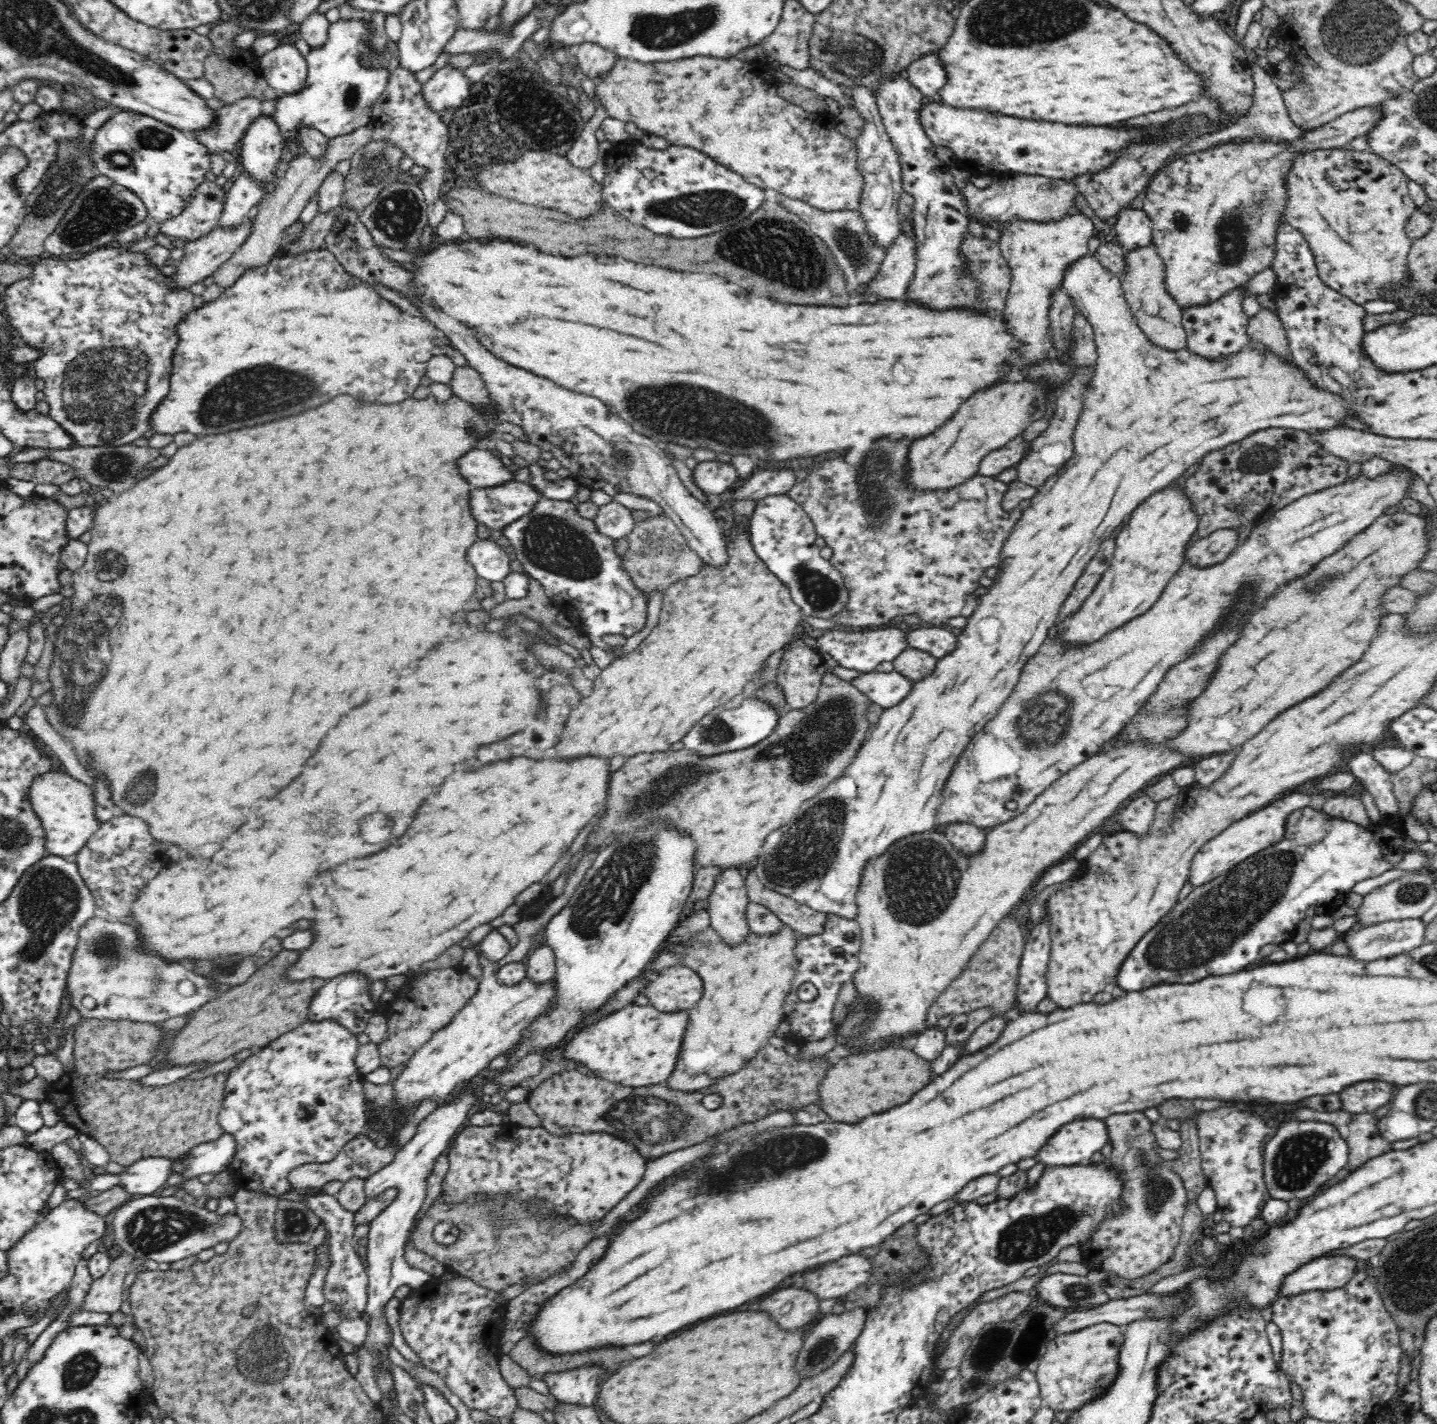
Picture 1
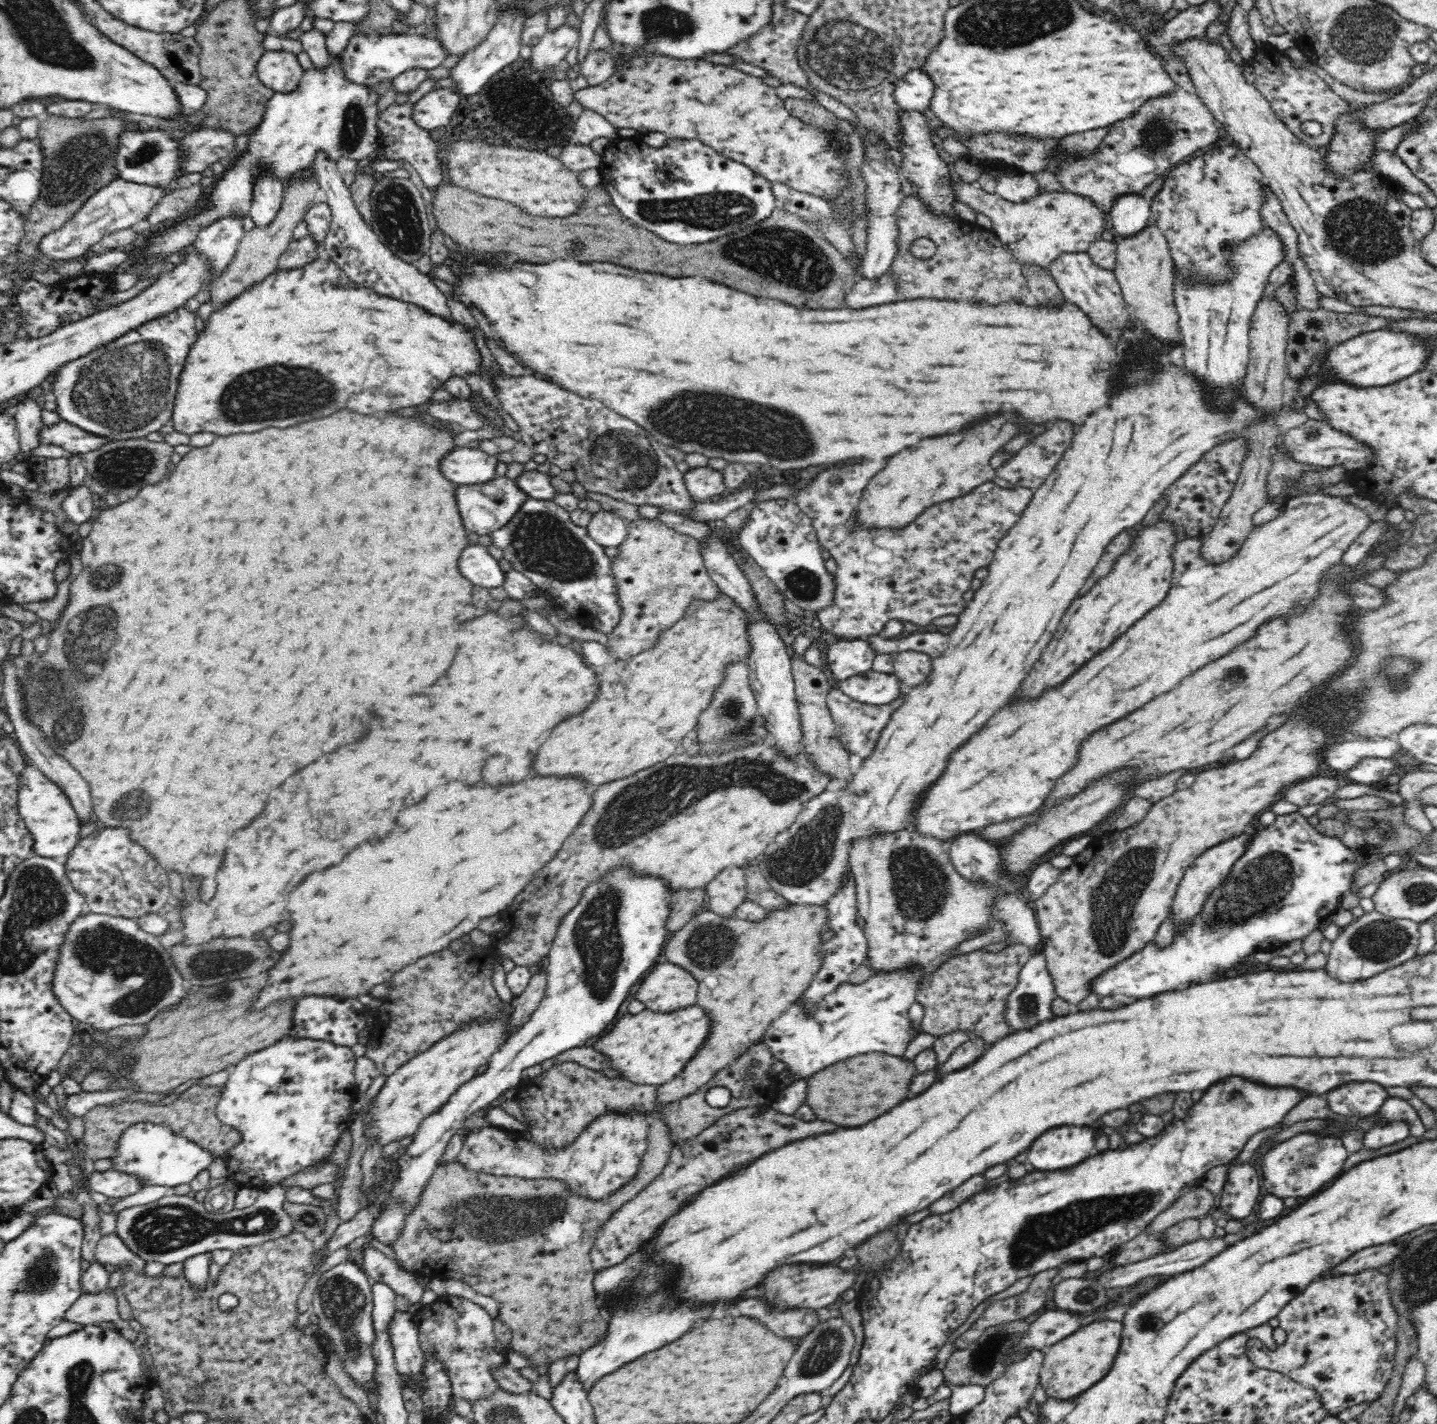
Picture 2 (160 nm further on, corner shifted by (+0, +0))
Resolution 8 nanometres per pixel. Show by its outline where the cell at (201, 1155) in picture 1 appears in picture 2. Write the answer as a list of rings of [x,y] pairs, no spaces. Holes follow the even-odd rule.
[[[138,1122],[124,1128],[116,1154],[110,1158],[112,1169],[134,1175],[144,1186],[178,1186],[188,1184],[200,1171],[206,1170],[214,1160],[212,1153],[202,1149],[194,1142],[176,1134],[164,1124]]]

